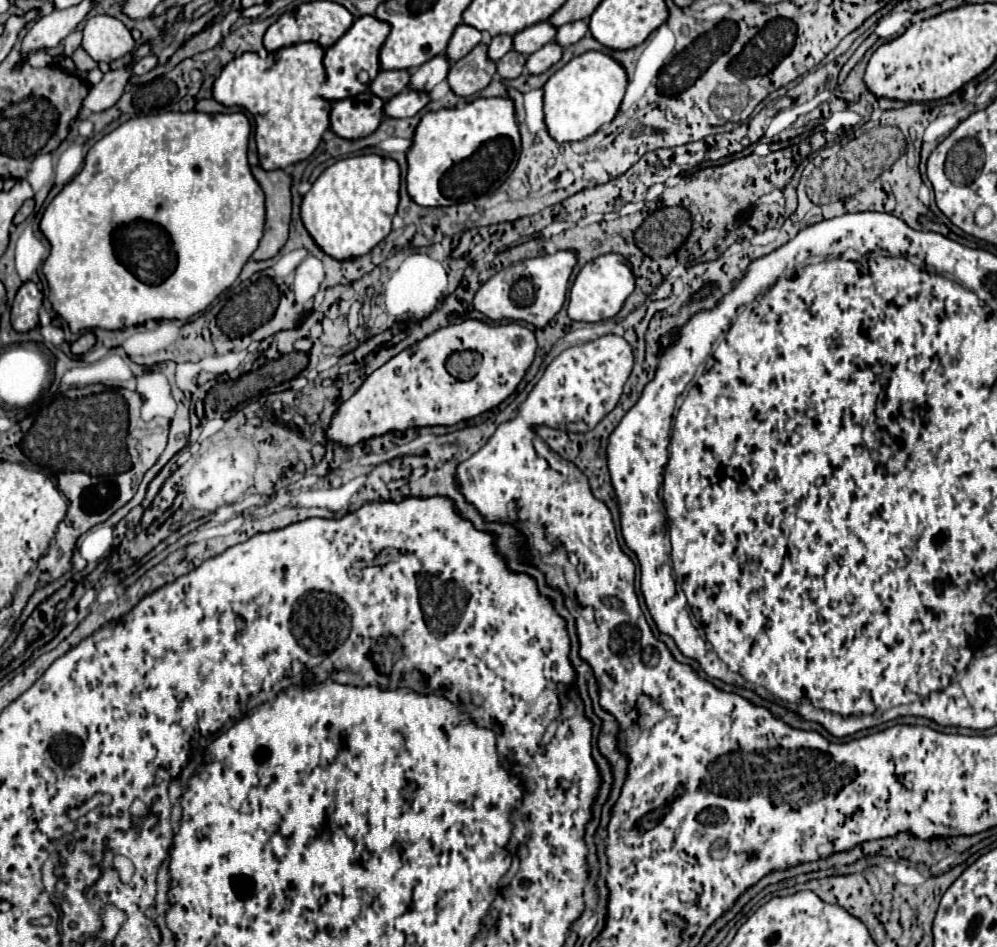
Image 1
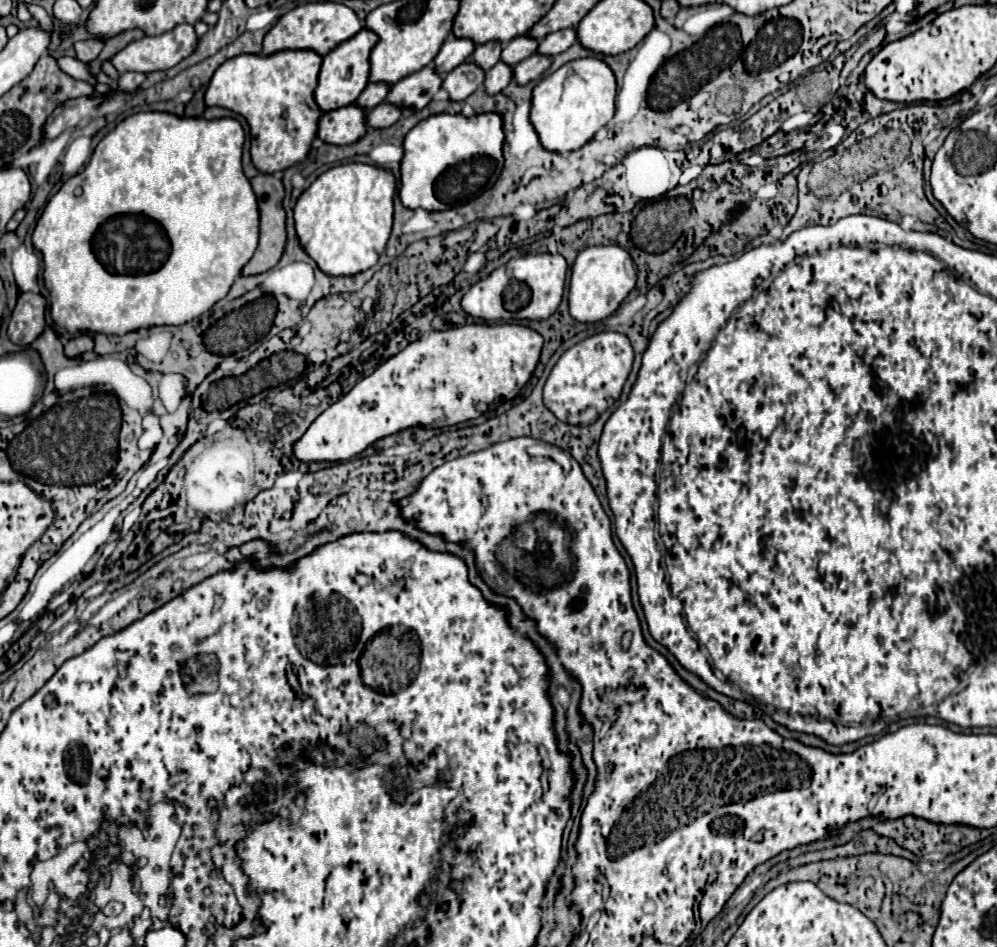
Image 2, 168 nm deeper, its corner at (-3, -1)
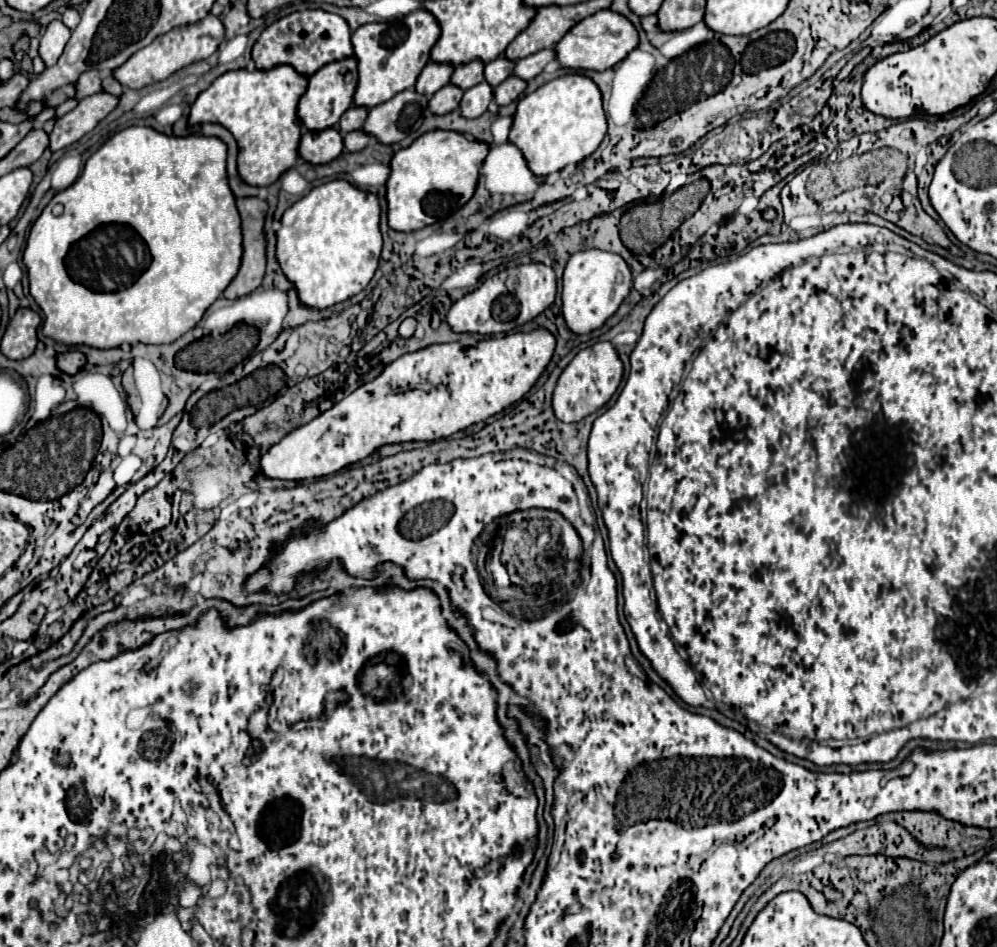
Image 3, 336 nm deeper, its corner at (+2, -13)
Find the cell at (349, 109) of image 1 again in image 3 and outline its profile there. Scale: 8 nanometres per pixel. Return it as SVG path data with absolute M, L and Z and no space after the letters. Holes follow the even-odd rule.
M305 130L299 142L299 156L309 164L327 164L343 152L343 138L339 130Z

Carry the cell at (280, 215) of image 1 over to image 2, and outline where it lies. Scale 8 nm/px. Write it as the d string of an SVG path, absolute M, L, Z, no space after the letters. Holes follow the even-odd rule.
M258 174L252 180L252 188L258 196L258 206L260 206L260 244L254 252L254 256L250 258L250 262L244 266L242 274L260 274L266 272L270 268L274 268L278 264L278 260L284 254L284 246L286 246L286 212L282 206L282 200L286 196L284 184L280 178L272 176L272 174Z

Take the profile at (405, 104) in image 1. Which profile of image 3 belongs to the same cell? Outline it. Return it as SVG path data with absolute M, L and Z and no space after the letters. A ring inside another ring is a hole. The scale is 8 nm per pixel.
M355 130L355 132L347 132L343 136L343 146L345 146L345 152L359 152L363 150L367 144L369 144L371 136L365 134L363 130Z

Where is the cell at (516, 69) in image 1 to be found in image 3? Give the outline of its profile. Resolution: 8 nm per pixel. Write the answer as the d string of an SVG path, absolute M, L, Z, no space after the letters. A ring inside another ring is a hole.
M481 82L481 84L465 90L461 104L459 104L461 116L463 118L481 116L487 110L487 106L491 104L491 100L493 100L493 88L487 82Z

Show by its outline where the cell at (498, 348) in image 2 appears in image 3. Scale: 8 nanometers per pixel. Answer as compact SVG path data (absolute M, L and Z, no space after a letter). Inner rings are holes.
M535 328L531 332L515 332L499 338L481 340L475 348L463 350L457 342L433 344L413 354L405 354L391 362L373 382L359 386L353 394L337 402L333 408L321 412L309 424L291 430L277 444L273 444L259 462L259 470L265 478L277 480L307 480L329 476L349 464L355 464L385 444L425 440L433 442L447 438L457 430L465 430L471 424L483 422L489 416L501 412L513 402L521 400L531 386L539 380L555 352L555 336L547 328Z

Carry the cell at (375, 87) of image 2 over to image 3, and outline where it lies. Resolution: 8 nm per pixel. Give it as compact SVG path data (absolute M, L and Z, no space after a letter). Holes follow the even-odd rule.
M351 106L343 114L343 118L339 120L339 132L341 134L347 134L347 132L353 132L353 130L361 130L363 124L365 124L365 118L367 118L367 110L365 108Z

